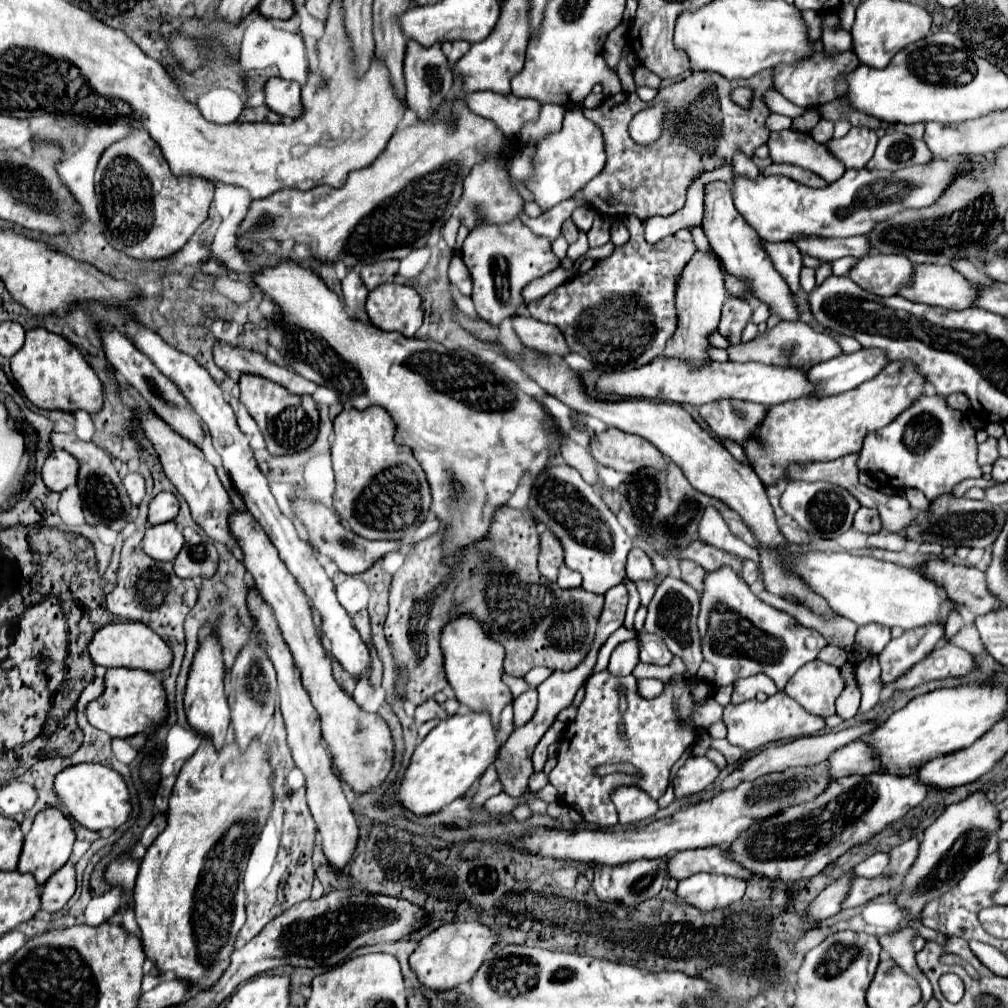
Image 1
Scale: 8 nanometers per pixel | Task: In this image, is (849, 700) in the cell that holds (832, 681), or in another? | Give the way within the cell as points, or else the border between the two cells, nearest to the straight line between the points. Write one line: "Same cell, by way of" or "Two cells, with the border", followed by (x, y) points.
Two cells, with the border (836, 715), (837, 698), (839, 698), (839, 696), (843, 693), (843, 690), (845, 689), (845, 679), (841, 674), (841, 669)

